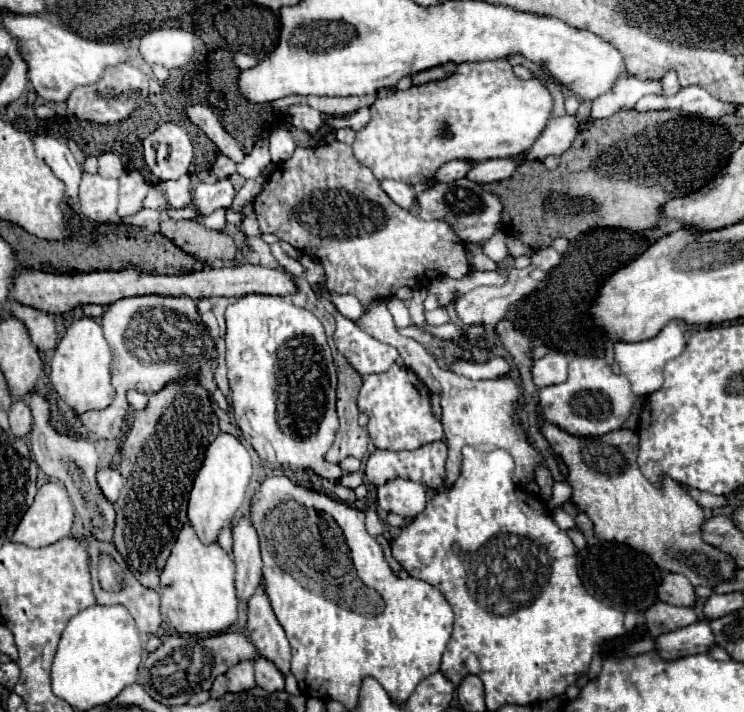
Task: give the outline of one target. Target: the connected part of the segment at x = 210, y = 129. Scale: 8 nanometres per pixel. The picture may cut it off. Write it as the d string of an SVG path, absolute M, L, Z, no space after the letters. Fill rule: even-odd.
M193 104L187 106L187 116L189 120L207 134L207 138L221 150L221 154L229 156L233 162L241 162L245 158L245 152L241 150L241 146L223 130L223 126L219 124L217 116L213 114L213 110L209 106L203 104Z

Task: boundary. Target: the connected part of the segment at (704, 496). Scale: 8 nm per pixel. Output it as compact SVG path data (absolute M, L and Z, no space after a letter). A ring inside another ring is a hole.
M685 488L689 492L689 496L703 508L717 508L717 506L723 506L725 504L725 496L713 496L709 492L701 492L701 490L695 490L695 488Z

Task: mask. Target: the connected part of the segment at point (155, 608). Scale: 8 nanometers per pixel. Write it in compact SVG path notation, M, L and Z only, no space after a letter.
M125 570L125 588L119 592L105 592L99 586L99 580L93 576L93 590L97 596L97 604L121 604L133 616L137 630L141 634L155 634L161 626L161 612L159 612L159 594L155 590L143 588L137 578Z

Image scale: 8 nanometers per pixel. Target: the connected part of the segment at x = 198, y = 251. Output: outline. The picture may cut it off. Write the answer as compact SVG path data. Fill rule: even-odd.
M163 220L161 230L165 238L169 238L175 246L183 248L189 256L205 262L225 262L237 256L235 242L223 234L221 230L209 230L197 220Z

